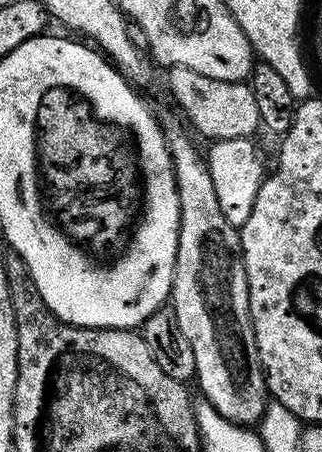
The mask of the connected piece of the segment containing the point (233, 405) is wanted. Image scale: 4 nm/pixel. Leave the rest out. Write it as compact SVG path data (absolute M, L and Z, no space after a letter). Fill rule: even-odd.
M167 127L166 145L168 152L172 157L172 177L176 184L178 192L178 204L180 205L180 217L178 225L174 230L174 261L172 263L172 292L170 295L170 305L172 311L176 314L178 320L178 328L180 334L186 340L186 344L190 344L190 348L194 352L194 364L196 365L195 385L200 385L200 390L204 393L203 401L207 405L212 406L224 418L228 418L231 422L237 424L256 424L259 423L264 404L266 401L266 387L264 385L264 372L260 364L260 357L256 354L256 337L254 336L254 328L252 327L252 317L250 316L250 304L248 303L248 285L246 284L246 268L244 267L244 257L240 251L240 232L237 227L230 224L230 220L226 220L226 216L222 216L222 208L218 204L218 192L214 192L214 180L210 176L206 165L205 157L196 152L196 146L179 130L178 127Z

